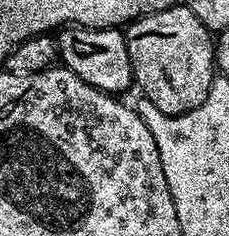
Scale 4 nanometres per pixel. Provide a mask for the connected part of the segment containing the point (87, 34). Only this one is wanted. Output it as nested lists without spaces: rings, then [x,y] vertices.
[[[66,25],[56,32],[57,53],[60,62],[75,77],[87,81],[100,91],[108,91],[117,97],[128,87],[134,86],[131,53],[127,53],[124,30],[116,27],[79,27]]]

